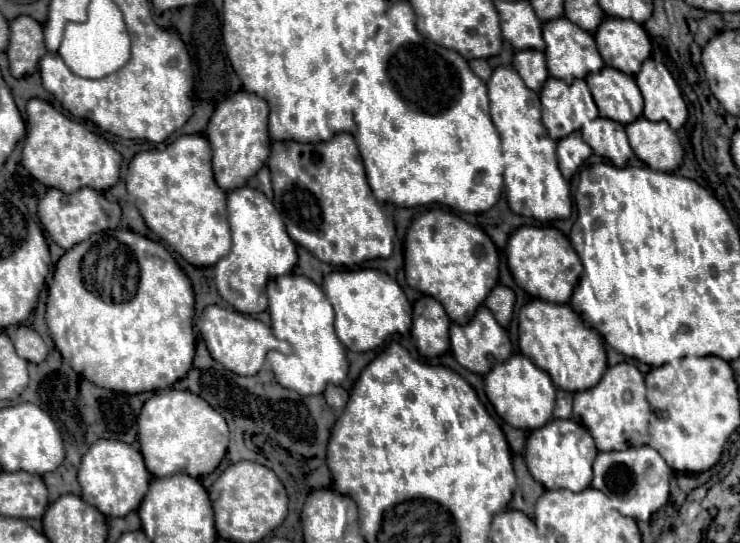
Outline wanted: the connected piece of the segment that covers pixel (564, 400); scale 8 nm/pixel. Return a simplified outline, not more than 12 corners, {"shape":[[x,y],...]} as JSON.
{"shape":[[558,390],[554,418],[570,418],[572,394]]}

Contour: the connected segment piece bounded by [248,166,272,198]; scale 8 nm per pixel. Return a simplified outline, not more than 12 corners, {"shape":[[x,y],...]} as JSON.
{"shape":[[264,166],[248,186],[272,198],[272,184],[268,168]]}

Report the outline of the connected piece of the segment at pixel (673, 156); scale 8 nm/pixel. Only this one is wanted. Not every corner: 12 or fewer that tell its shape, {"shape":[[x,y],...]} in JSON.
{"shape":[[666,122],[626,126],[630,146],[656,172],[676,172],[684,150]]}

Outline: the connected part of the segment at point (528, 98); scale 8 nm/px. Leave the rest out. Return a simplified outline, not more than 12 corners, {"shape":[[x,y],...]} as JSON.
{"shape":[[514,68],[488,80],[514,214],[572,214],[540,98]]}

